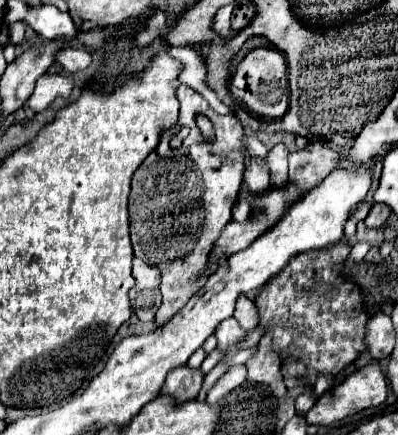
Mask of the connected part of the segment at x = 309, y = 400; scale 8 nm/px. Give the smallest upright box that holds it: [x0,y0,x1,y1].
[295,388,316,415]

